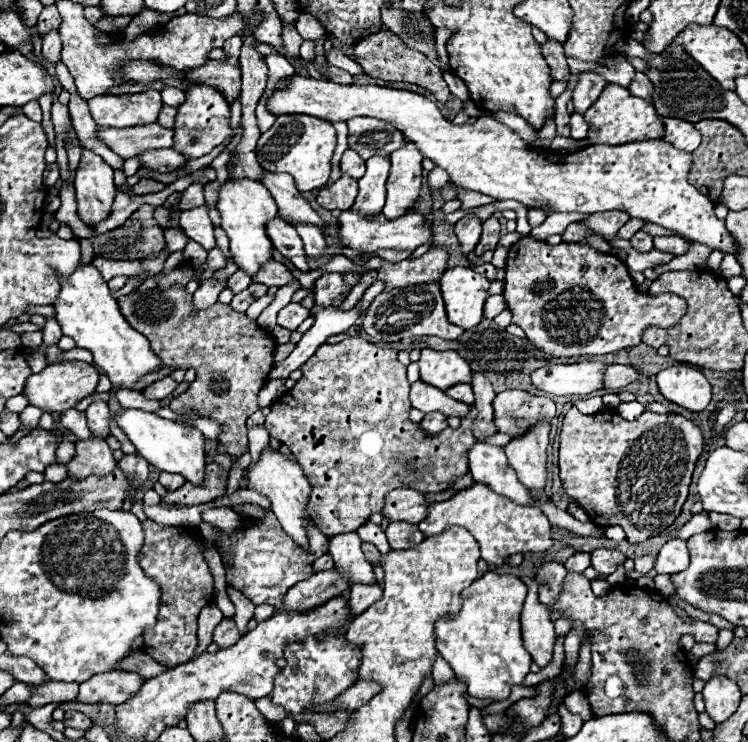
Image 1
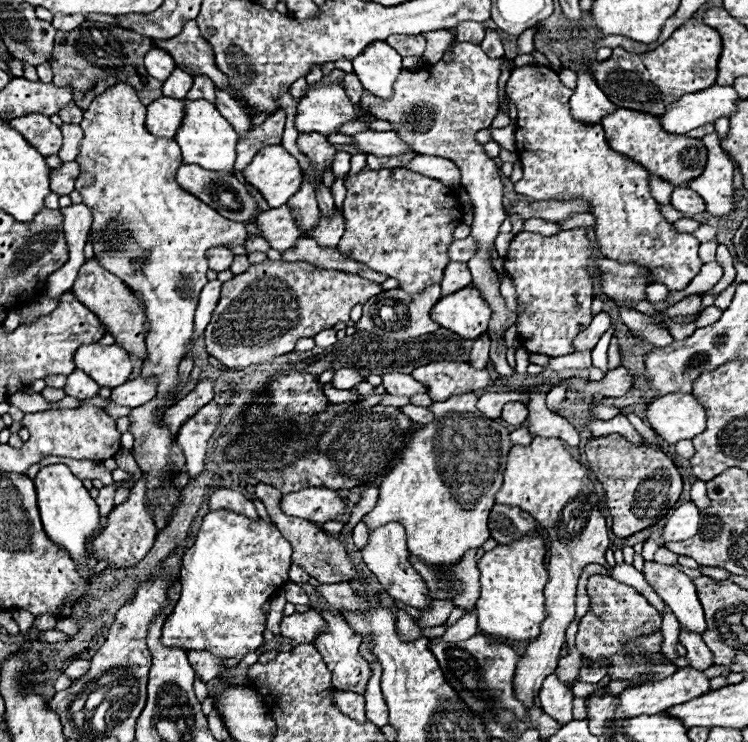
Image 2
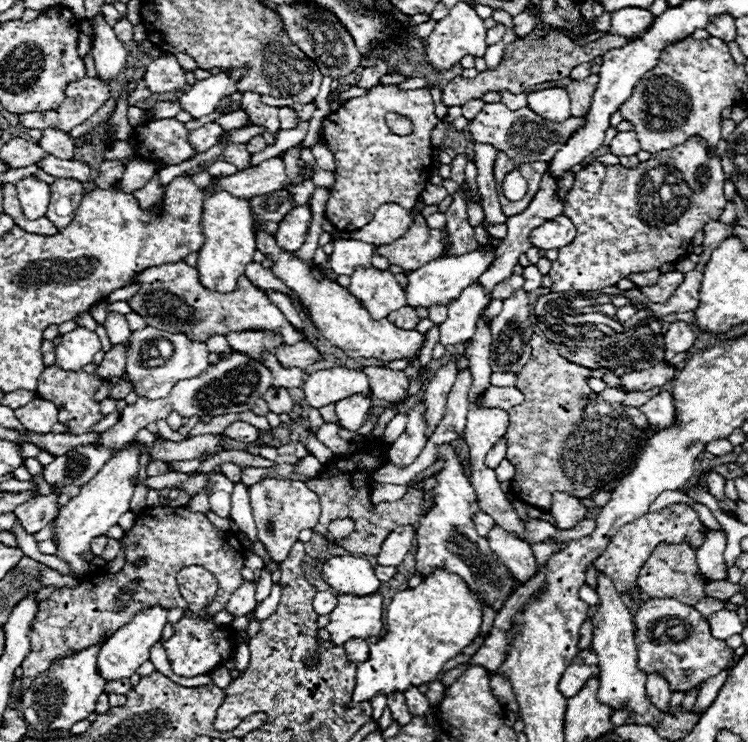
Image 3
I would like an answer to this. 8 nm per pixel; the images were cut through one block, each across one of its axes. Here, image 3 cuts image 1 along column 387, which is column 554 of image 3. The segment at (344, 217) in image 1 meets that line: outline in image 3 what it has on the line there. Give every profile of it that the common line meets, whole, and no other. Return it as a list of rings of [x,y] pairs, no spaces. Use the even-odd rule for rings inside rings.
[[[564,214],[544,222],[540,228],[530,232],[530,242],[538,250],[560,250],[576,238],[576,226]]]

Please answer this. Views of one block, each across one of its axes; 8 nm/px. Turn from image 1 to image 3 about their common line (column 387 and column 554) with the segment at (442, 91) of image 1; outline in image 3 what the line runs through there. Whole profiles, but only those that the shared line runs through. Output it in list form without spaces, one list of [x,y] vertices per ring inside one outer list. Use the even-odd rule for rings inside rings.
[[[534,30],[526,38],[506,44],[504,56],[502,56],[502,62],[500,62],[498,68],[478,72],[478,76],[472,78],[472,80],[462,78],[462,76],[454,76],[444,86],[442,102],[450,108],[450,106],[464,106],[468,100],[482,98],[486,92],[502,92],[502,90],[510,90],[510,92],[530,92],[530,88],[534,84],[568,78],[574,66],[578,66],[582,62],[592,62],[594,58],[604,56],[604,52],[608,52],[610,48],[620,48],[624,44],[628,44],[628,40],[620,40],[618,36],[606,34],[606,36],[598,38],[596,42],[590,42],[586,46],[580,46],[574,40],[570,40],[568,36],[560,34],[558,30]]]

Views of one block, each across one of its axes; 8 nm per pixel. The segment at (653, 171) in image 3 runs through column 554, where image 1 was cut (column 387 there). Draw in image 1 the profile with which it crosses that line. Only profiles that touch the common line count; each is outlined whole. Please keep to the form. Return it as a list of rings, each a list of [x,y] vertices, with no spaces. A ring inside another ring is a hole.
[[[430,248],[424,256],[412,260],[406,258],[402,262],[382,260],[382,266],[376,268],[376,280],[384,282],[384,290],[404,288],[410,284],[432,284],[438,282],[444,270],[448,268],[448,250],[446,248]]]

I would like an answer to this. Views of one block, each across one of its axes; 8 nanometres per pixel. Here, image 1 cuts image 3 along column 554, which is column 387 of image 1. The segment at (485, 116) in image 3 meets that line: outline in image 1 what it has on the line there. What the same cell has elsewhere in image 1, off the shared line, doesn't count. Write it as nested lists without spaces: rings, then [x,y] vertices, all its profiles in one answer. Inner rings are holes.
[[[354,116],[348,122],[348,146],[364,160],[374,154],[392,154],[404,144],[404,134],[392,124],[368,116]]]

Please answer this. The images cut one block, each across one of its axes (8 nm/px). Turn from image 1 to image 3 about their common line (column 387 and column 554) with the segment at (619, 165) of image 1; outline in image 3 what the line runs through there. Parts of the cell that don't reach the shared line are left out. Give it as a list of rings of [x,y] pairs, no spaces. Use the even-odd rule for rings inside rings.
[[[546,88],[528,94],[528,108],[546,120],[564,122],[570,116],[570,98],[564,88]]]

